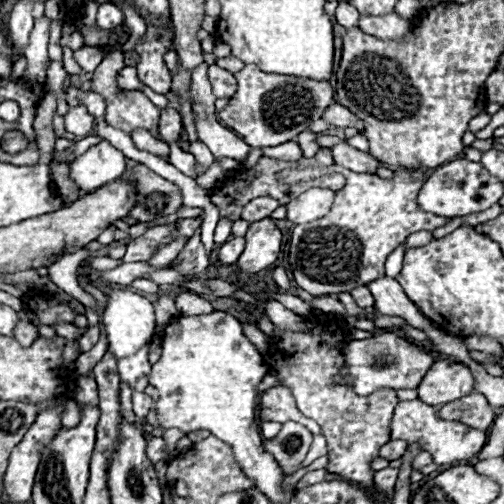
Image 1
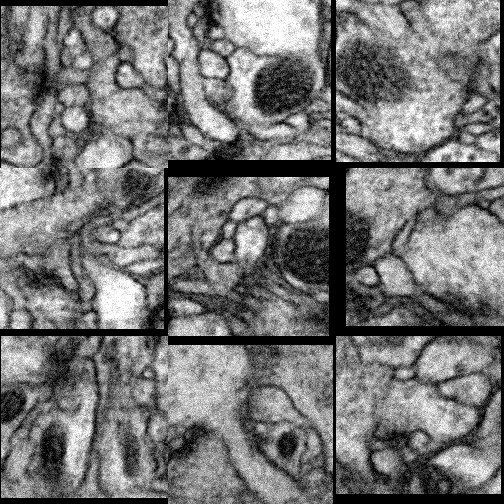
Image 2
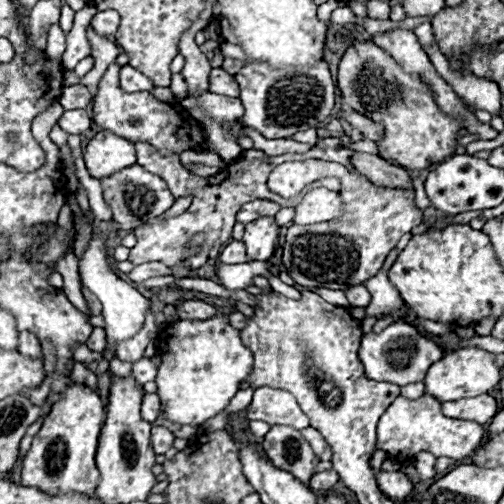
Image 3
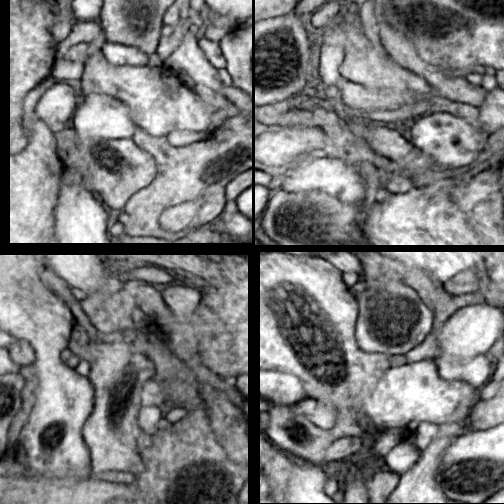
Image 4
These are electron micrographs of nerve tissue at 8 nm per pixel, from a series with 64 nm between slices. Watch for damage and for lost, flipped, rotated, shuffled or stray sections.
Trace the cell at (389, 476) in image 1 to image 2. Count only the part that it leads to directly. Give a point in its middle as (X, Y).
(386, 463)

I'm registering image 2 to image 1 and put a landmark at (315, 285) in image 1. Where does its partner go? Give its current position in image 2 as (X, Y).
(305, 284)

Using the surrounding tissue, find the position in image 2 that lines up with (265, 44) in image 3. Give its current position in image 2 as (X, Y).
(256, 27)

